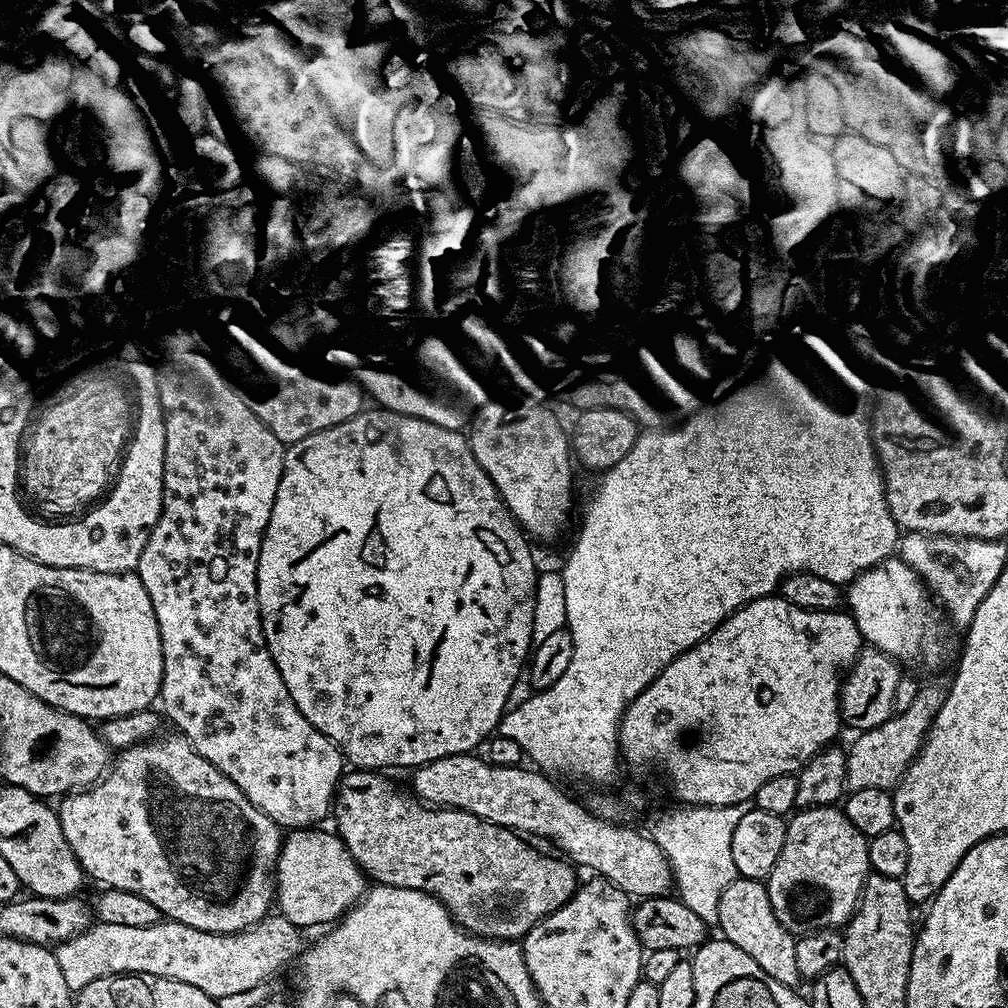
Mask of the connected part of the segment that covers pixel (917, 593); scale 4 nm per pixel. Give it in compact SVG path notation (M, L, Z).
M889 558L856 577L846 588L846 608L854 618L861 637L871 647L882 650L893 660L903 662L905 665L907 665L906 663L925 664L928 668L936 668L943 662L945 621L942 619L941 609L932 593L925 588L919 574L903 560Z

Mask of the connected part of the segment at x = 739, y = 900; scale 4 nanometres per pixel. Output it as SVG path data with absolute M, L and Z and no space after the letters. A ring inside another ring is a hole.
M738 878L722 890L722 898L718 902L718 928L722 930L723 939L728 940L738 950L750 954L774 982L782 982L787 988L796 988L802 977L798 970L798 962L794 959L796 936L785 930L774 918L774 906L770 906L768 889L761 881Z

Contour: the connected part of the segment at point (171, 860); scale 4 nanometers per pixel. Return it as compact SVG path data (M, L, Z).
M171 735L165 740L153 738L123 749L103 779L91 788L76 790L63 797L58 804L62 834L66 834L66 842L70 842L70 850L74 850L74 858L78 858L85 877L92 879L93 876L100 886L142 894L146 902L154 902L154 906L158 906L161 917L196 930L219 933L246 931L273 911L276 899L276 860L280 857L282 847L282 829L273 820L266 818L266 814L262 814L262 810L258 810L258 806L254 806L254 802L250 802L250 798L246 798L246 794L242 794L242 790L238 790L230 778L226 778L226 774L206 762L206 758L202 758L202 754L190 746L185 736Z

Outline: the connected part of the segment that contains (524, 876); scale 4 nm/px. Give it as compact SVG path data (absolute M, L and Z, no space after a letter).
M348 770L340 777L340 782L334 797L334 820L336 816L335 831L340 840L350 850L357 866L364 871L365 877L376 884L386 886L398 886L399 888L409 888L430 894L434 899L440 900L442 906L452 915L452 919L460 925L466 932L471 932L474 936L482 936L485 940L507 940L509 942L523 941L535 924L542 918L546 918L554 910L561 908L567 900L576 893L578 879L576 880L577 869L573 867L567 859L559 858L555 860L552 856L547 856L544 852L539 852L536 848L528 848L529 841L519 832L512 831L511 828L503 828L489 820L478 818L469 812L463 812L457 808L437 808L429 806L423 800L417 798L411 791L399 788L392 780L387 780L387 775L376 770Z

